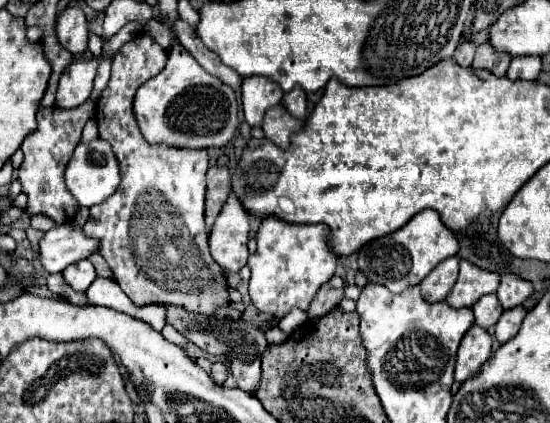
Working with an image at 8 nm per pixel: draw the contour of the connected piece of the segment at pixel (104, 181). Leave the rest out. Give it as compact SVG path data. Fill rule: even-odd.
M94 139L90 143L80 143L74 149L74 155L66 165L64 181L66 181L66 187L68 187L70 195L82 207L92 207L92 205L98 205L98 203L106 201L116 191L116 187L120 183L118 161L116 161L110 145L102 139Z

